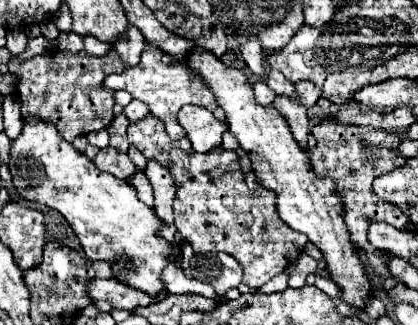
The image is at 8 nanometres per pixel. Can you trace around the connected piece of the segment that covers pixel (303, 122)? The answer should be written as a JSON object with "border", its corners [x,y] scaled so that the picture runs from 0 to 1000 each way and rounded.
{"border":[[[715,289],[706,295],[658,295],[653,326],[658,338],[677,345],[677,357],[691,375],[691,394],[706,418],[706,431],[734,462],[734,412],[739,412],[739,363],[734,363],[734,332],[711,308]]]}

